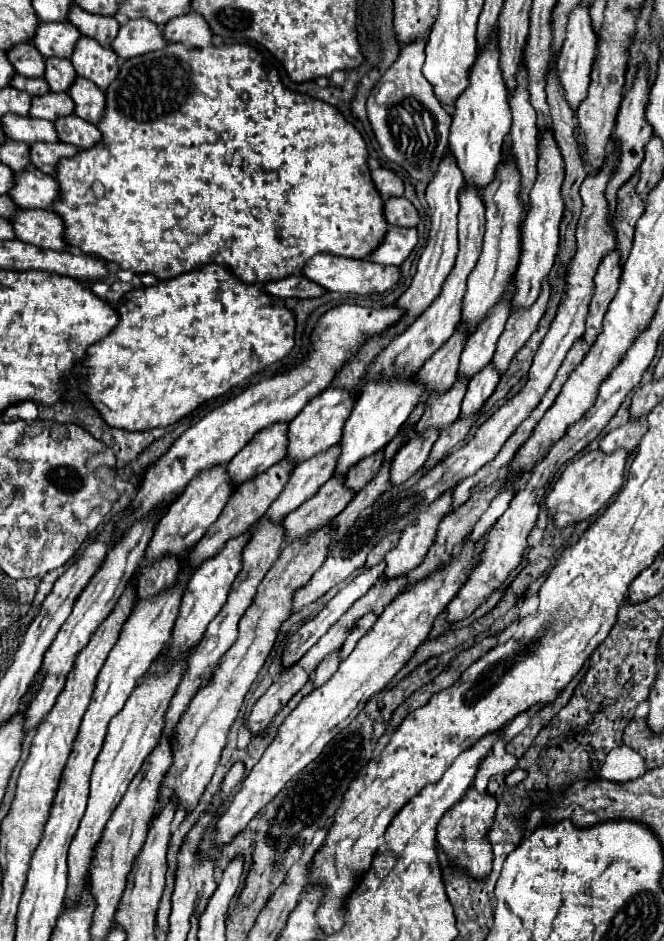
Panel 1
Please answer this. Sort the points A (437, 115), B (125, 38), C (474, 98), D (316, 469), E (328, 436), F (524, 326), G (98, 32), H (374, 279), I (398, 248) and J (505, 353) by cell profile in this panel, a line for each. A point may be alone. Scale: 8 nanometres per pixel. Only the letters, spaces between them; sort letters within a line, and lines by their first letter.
A
B
C
D
E
F J
G
H
I

